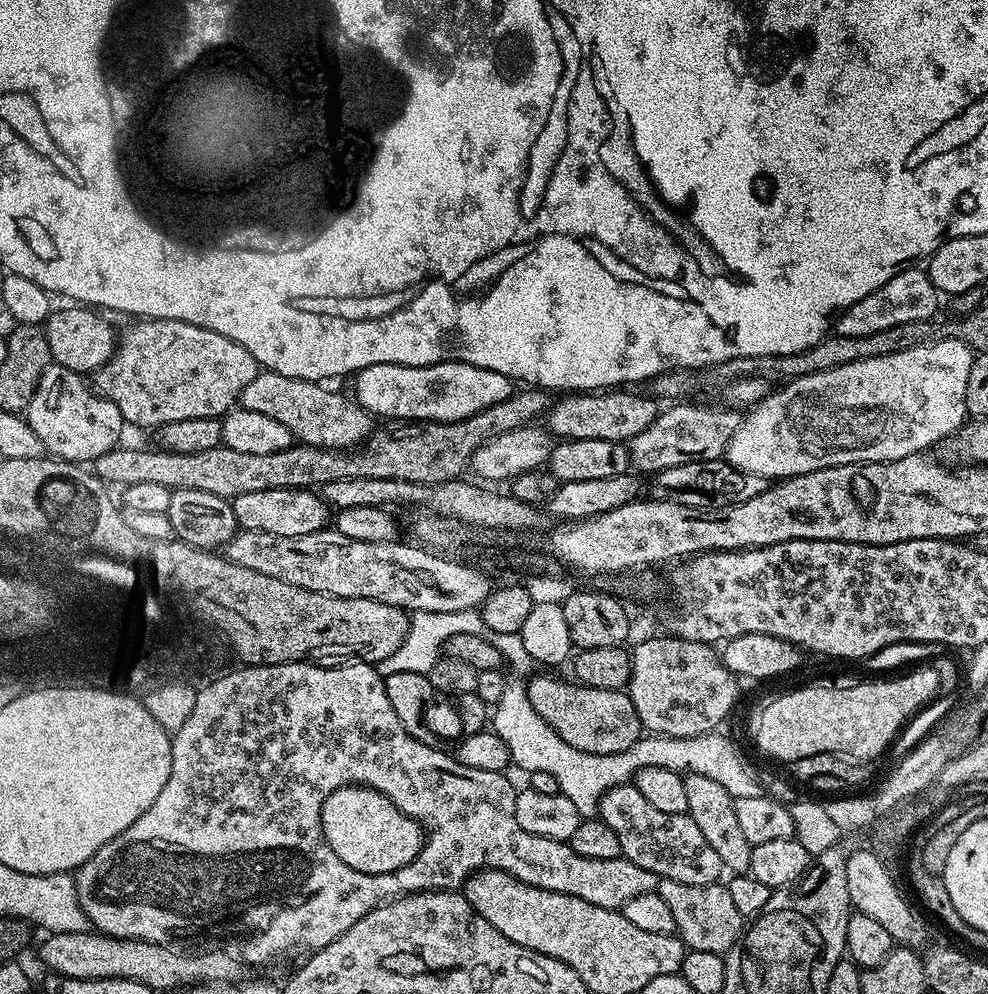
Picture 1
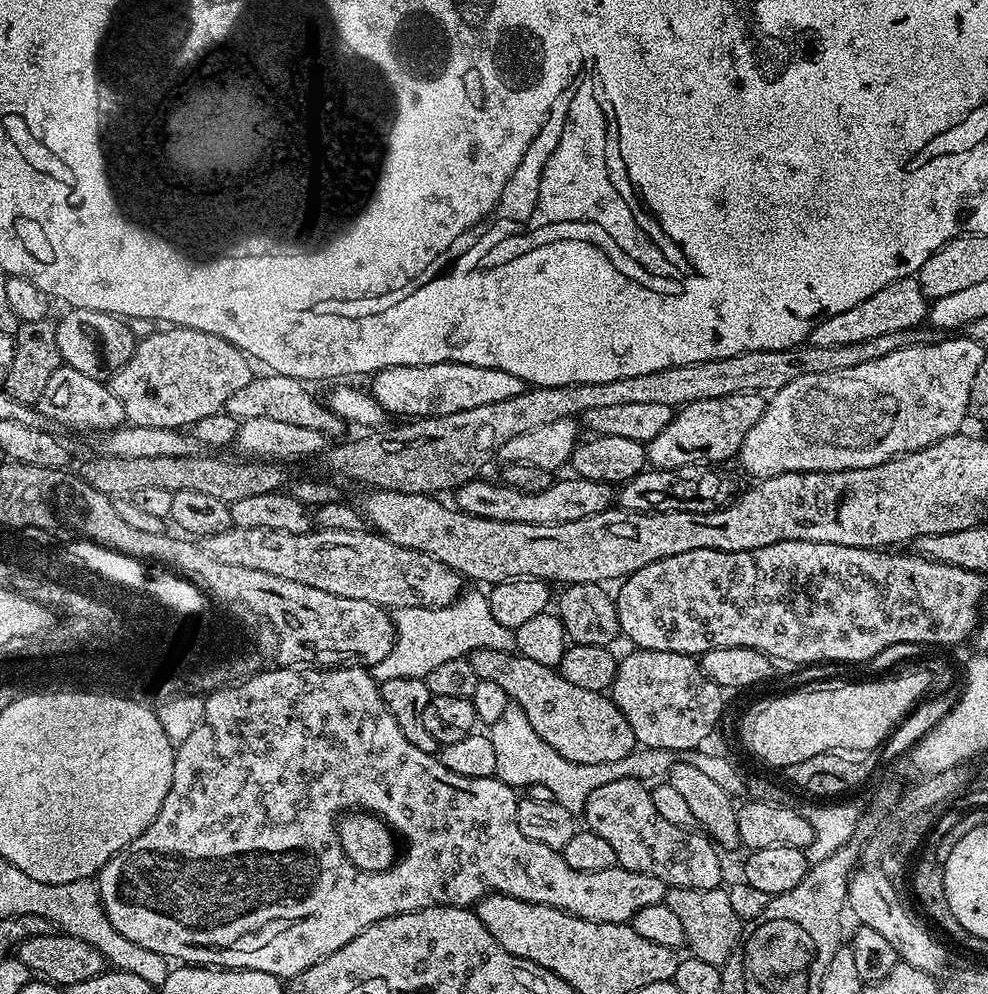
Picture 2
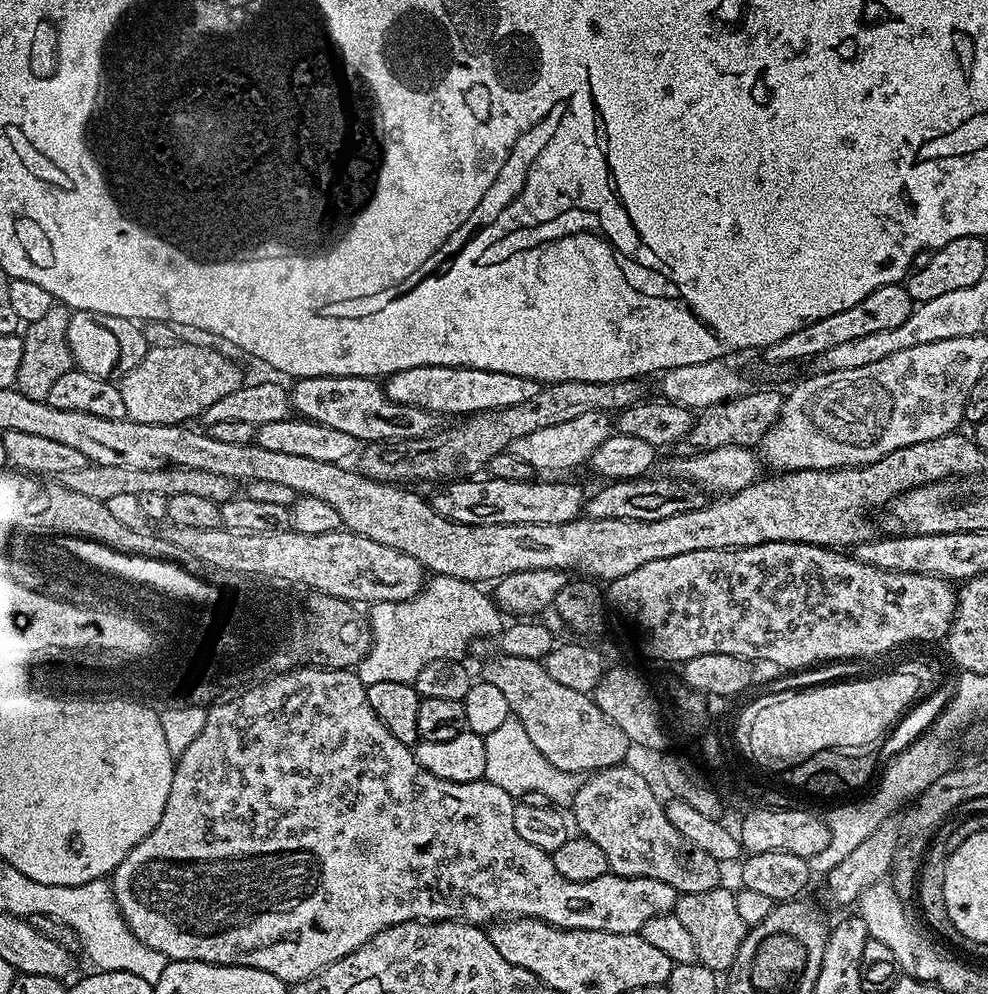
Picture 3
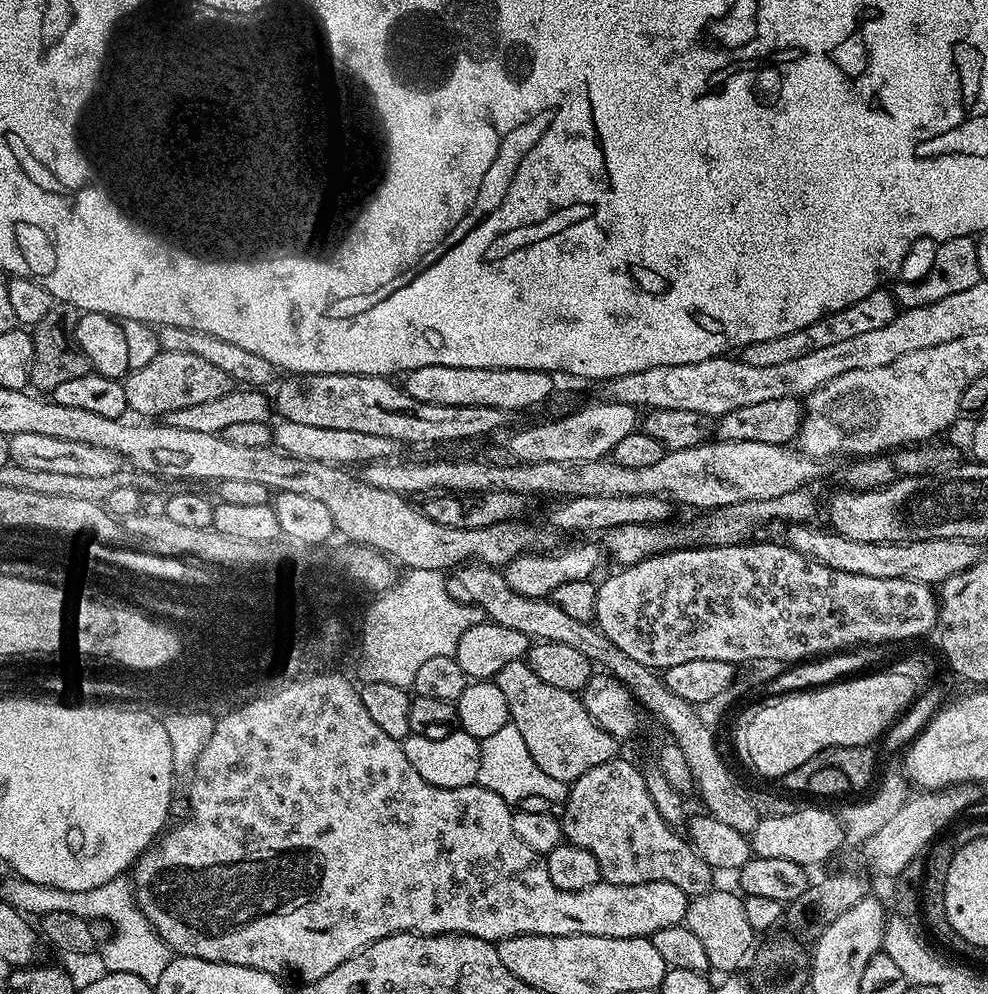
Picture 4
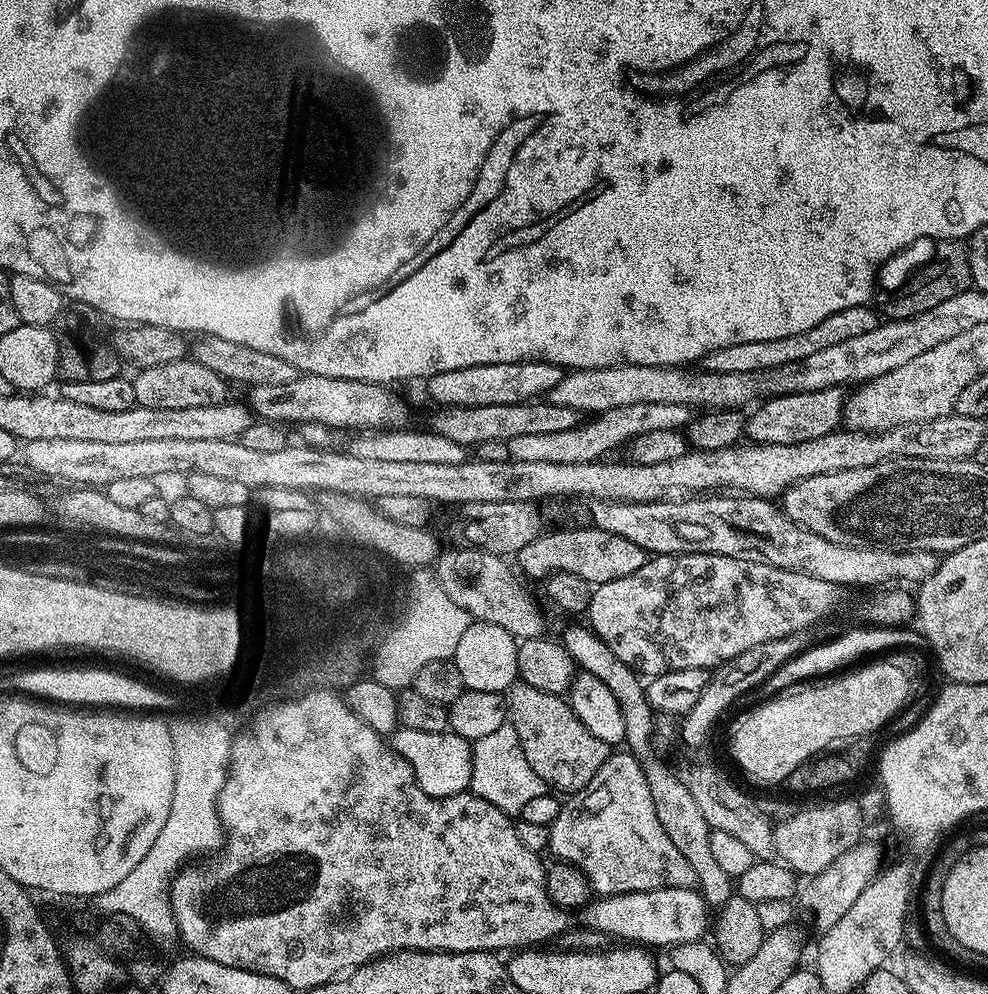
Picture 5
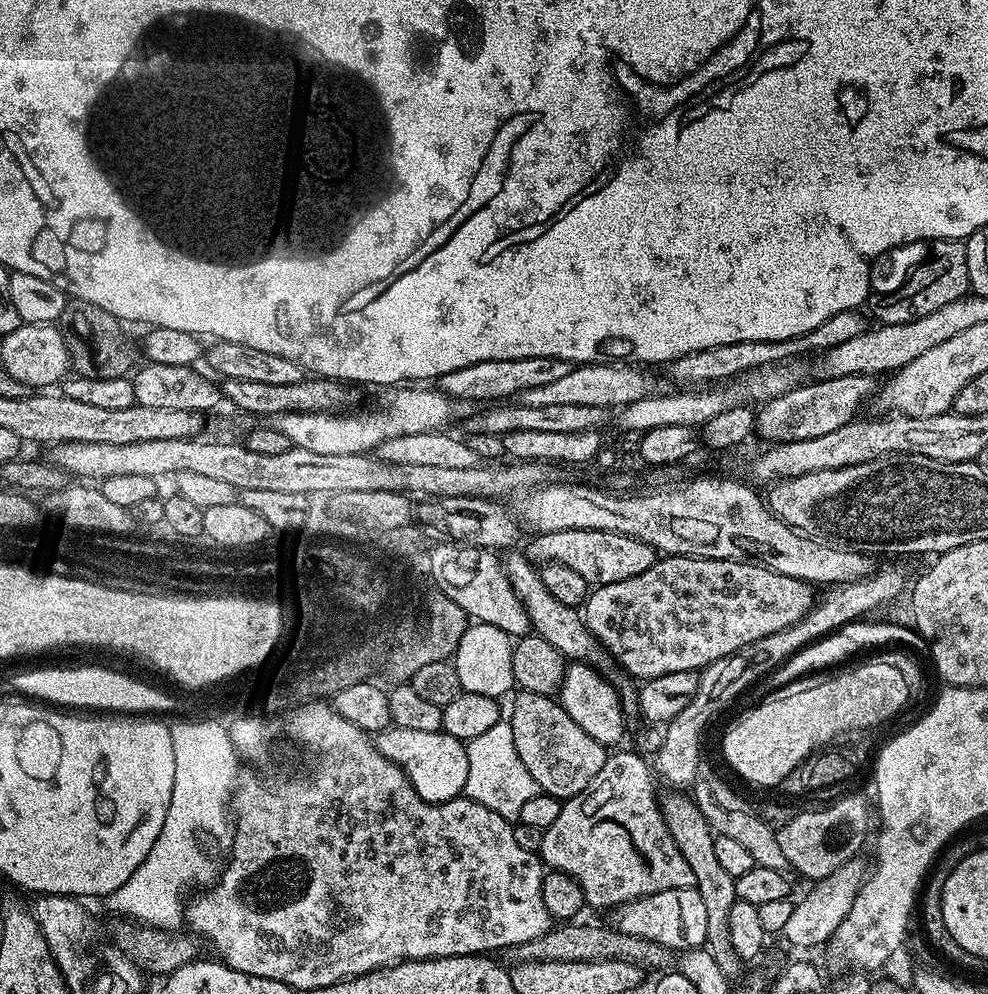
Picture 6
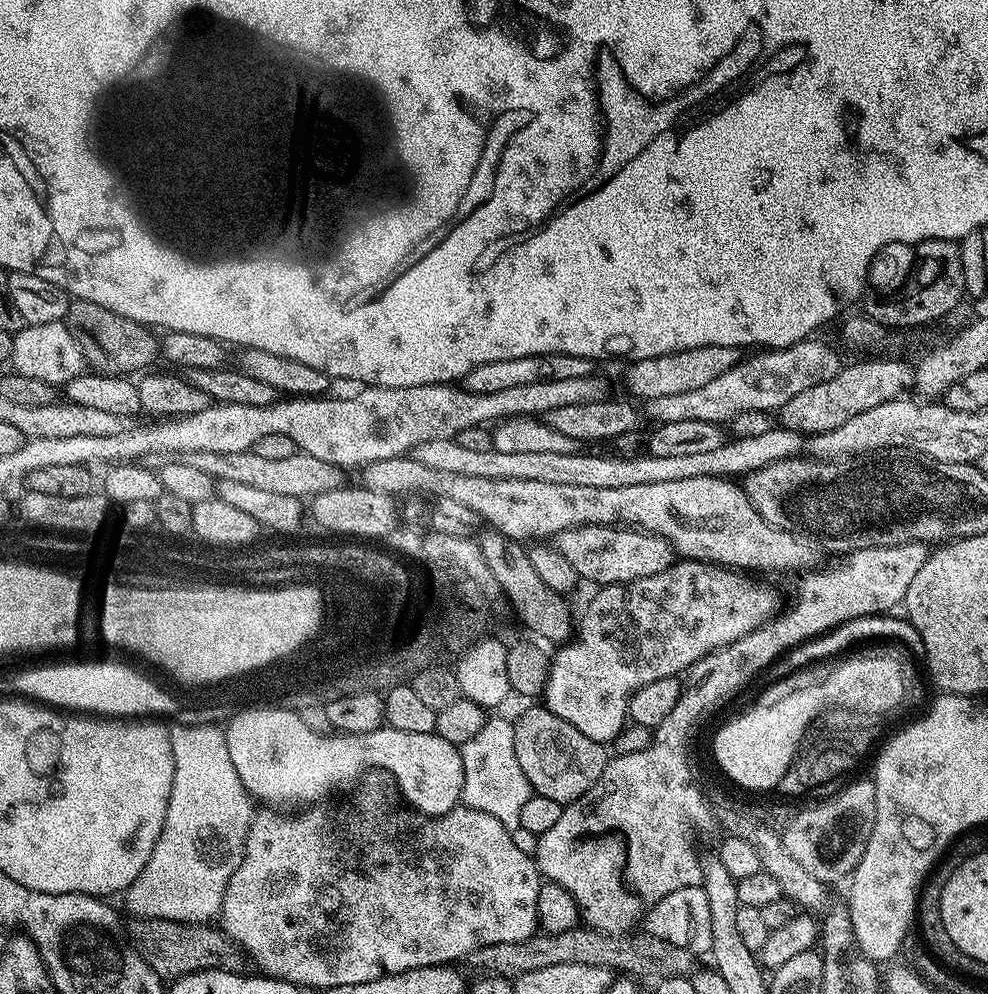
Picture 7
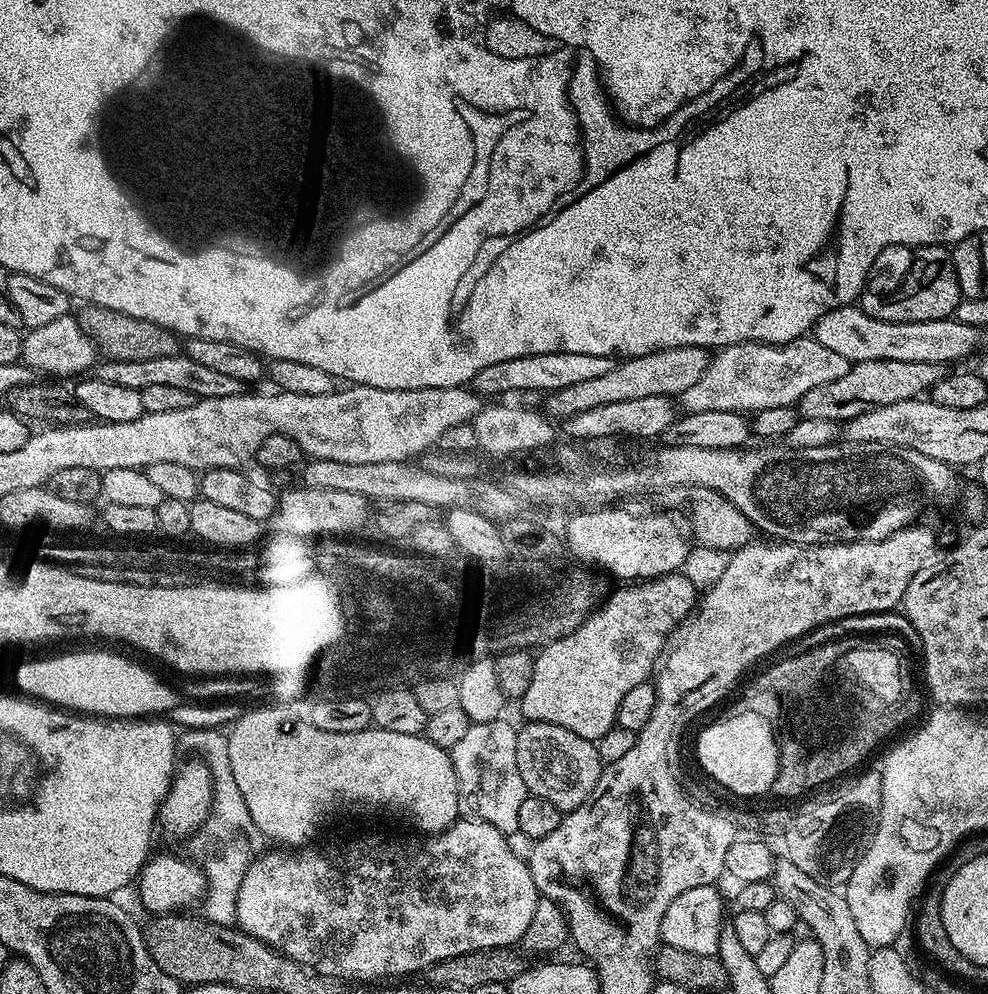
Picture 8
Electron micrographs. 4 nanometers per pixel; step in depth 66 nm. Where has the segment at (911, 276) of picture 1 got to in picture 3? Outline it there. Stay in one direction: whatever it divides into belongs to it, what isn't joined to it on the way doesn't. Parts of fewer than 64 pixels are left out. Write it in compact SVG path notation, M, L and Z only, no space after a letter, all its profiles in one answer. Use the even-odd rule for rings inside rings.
M903 283L882 286L874 290L874 294L866 294L862 302L847 310L838 310L838 314L830 314L830 318L818 318L818 322L810 322L810 326L802 326L802 330L794 330L794 334L786 334L779 342L763 349L762 356L769 366L778 364L793 365L794 360L811 361L826 350L854 338L866 338L866 334L879 334L882 330L894 330L894 326L902 326L906 318L910 318L914 302L910 298L907 287Z

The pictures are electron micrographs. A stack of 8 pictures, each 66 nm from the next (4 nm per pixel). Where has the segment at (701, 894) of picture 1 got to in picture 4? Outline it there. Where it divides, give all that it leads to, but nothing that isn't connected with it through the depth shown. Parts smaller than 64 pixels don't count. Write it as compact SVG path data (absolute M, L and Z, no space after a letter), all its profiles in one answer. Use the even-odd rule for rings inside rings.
M713 890L704 892L701 896L693 896L688 901L684 915L684 924L702 941L702 946L706 949L709 969L717 968L720 974L735 973L739 969L736 967L747 958L748 951L749 956L753 951L754 933L746 918L746 906L743 899L733 892Z

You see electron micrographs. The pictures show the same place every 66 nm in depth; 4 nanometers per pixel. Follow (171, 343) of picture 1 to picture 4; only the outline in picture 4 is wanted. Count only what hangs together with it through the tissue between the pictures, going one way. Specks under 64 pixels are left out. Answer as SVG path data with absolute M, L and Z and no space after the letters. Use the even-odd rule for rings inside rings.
M159 351L156 357L142 370L131 372L123 381L129 409L137 412L140 418L162 418L174 410L182 410L185 406L198 406L201 402L214 402L214 398L222 398L222 394L230 391L230 381L218 366L206 362L206 358L198 358L198 354L185 352Z

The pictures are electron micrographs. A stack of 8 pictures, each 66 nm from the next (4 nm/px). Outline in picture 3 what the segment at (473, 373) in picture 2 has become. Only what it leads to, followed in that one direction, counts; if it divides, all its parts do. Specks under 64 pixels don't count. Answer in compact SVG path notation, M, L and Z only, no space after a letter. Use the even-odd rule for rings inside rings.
M418 366L396 372L386 380L386 391L394 402L425 408L445 417L456 416L452 418L467 418L478 412L518 406L518 402L527 402L534 394L538 394L540 387L539 380L522 378L518 374L446 366Z

